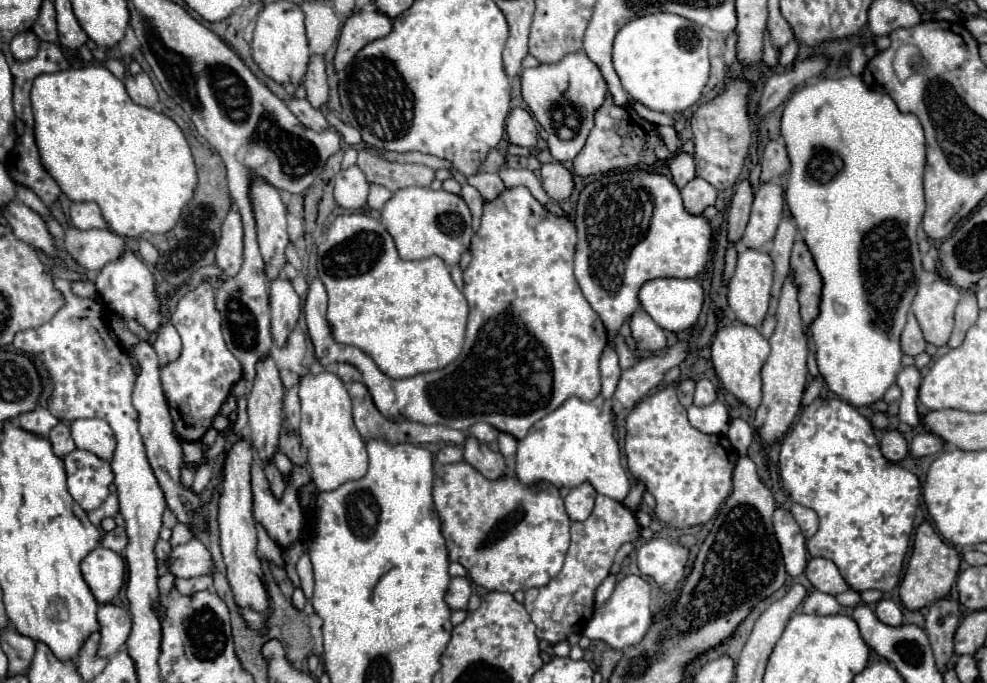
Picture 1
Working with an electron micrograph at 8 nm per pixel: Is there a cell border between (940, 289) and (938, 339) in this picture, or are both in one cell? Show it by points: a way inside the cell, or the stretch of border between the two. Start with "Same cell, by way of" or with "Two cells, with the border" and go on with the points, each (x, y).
Same cell, by way of (939, 314)

